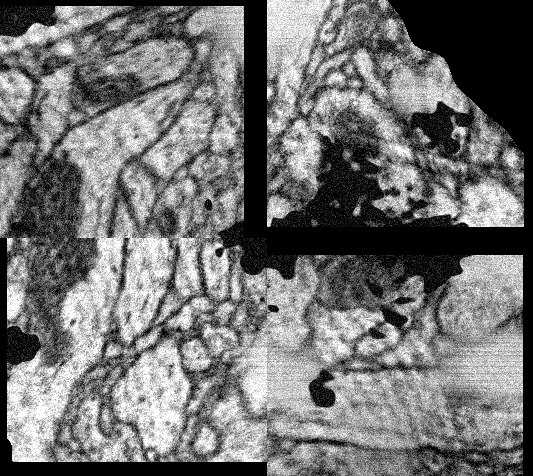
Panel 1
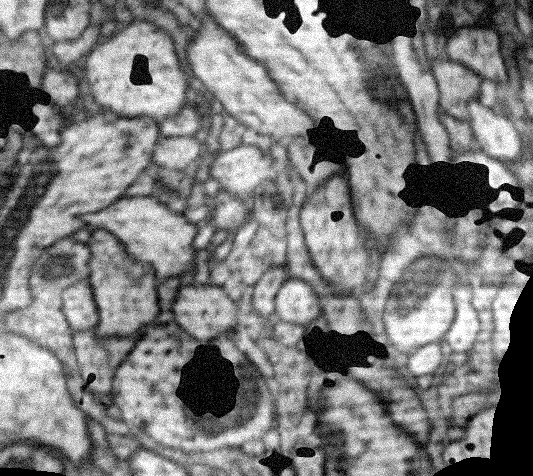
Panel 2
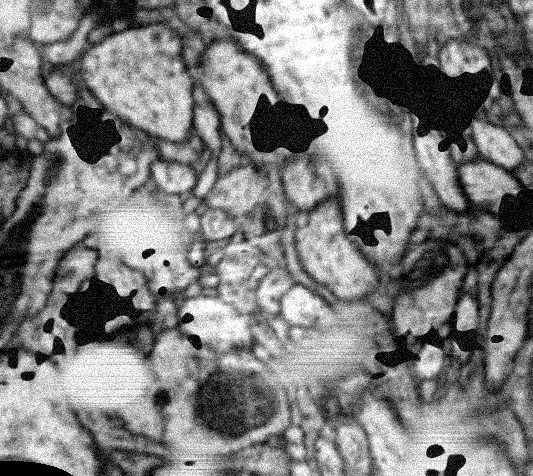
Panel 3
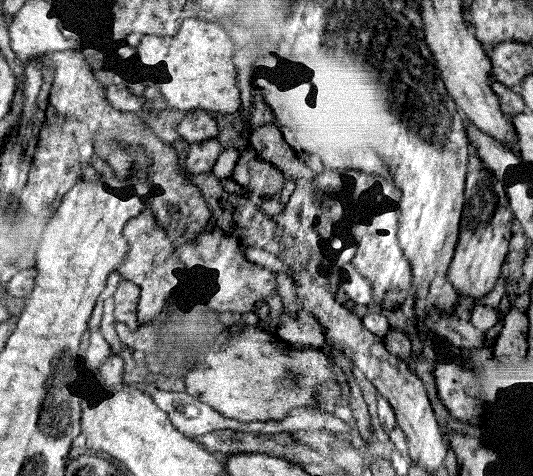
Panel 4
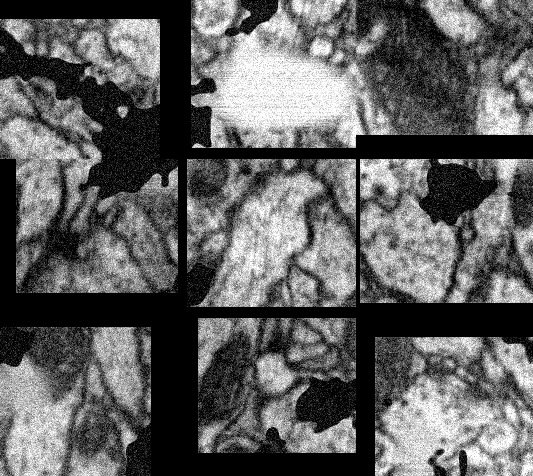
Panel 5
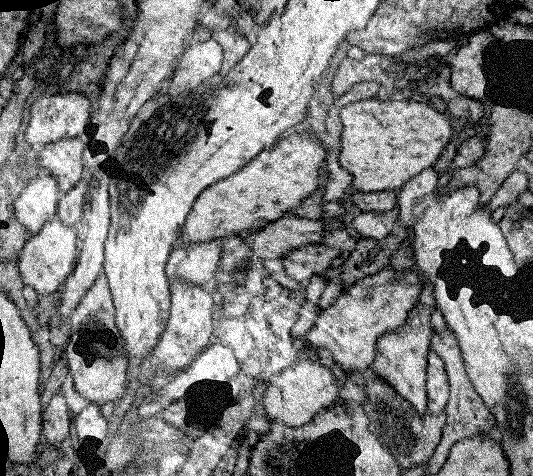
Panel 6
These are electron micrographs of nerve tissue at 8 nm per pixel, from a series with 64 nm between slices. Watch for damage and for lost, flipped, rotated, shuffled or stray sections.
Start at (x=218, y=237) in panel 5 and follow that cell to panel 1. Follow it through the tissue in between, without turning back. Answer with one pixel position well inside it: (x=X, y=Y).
(x=434, y=460)

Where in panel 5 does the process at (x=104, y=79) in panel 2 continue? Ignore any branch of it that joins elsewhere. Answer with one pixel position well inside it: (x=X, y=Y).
(x=413, y=254)

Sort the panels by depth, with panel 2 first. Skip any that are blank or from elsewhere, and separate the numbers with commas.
2, 3, 6, 1, 4, 5

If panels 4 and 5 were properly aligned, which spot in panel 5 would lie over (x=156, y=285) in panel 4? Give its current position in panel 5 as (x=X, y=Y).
(x=342, y=288)

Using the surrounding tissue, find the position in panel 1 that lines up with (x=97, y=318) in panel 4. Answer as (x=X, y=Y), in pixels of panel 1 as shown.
(x=412, y=361)

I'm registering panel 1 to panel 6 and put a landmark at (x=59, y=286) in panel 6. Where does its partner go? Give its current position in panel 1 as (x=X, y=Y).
(x=35, y=91)

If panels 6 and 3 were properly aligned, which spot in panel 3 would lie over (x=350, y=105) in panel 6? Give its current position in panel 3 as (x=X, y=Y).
(x=173, y=28)

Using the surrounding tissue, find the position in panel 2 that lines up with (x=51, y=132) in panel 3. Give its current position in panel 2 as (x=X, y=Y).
(x=46, y=144)

